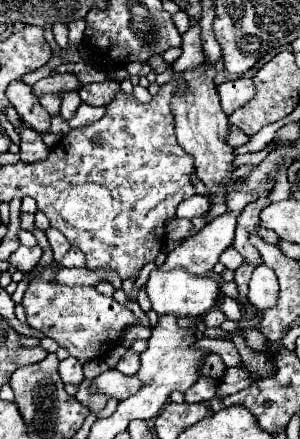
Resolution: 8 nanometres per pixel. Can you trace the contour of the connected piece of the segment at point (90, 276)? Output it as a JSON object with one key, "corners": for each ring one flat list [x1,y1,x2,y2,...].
{"corners":[[60,267,56,273,56,283,58,285,95,286,97,283,106,281,114,285,114,289,120,289,122,281,117,273,108,273,105,271,88,271,88,269,68,269]]}

